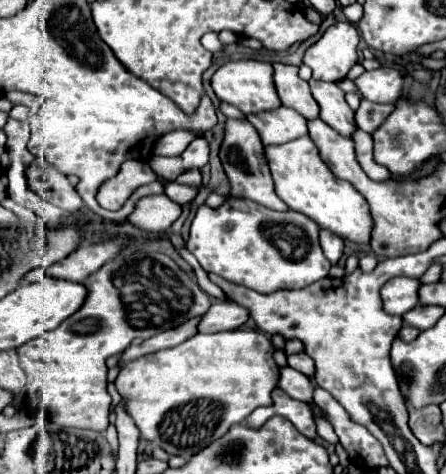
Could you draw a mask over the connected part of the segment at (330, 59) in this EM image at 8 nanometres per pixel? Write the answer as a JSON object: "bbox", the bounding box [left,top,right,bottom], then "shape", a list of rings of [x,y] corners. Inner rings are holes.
{"bbox":[303,21,359,81],"shape":[[[341,21],[331,25],[323,37],[311,45],[303,63],[313,69],[313,79],[341,81],[357,63],[359,33],[353,23]]]}

